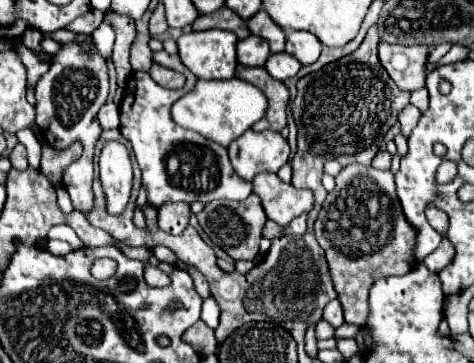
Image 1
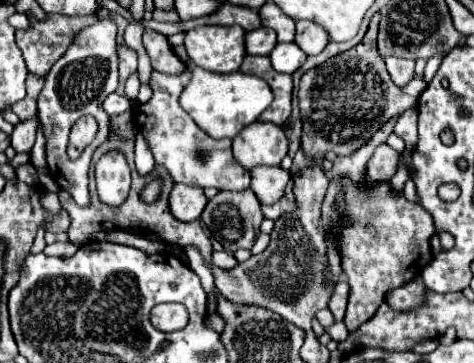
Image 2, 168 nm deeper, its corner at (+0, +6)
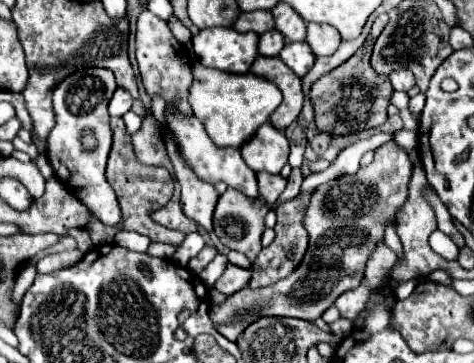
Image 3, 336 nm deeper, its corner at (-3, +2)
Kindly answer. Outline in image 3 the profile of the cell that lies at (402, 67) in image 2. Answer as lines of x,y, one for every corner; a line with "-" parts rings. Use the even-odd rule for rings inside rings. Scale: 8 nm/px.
409,69
393,71
389,75
389,79
391,79
391,85
395,91
409,91
415,85
415,77
413,77
413,73
409,73

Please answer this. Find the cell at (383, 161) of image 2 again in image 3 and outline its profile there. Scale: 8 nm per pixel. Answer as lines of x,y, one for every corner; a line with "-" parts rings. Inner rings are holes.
389,141
375,151
371,165
361,167
355,175
343,175
319,185
311,197
309,211
305,213
305,227
309,229
309,253
305,253
305,261
301,261
295,273
269,287
245,287
229,295
223,305
211,307
215,329
229,341
235,341
247,325
265,315
315,321
341,293
359,287
375,241
383,239
387,219
395,217
397,209
401,209
407,199
411,171
413,165
407,153

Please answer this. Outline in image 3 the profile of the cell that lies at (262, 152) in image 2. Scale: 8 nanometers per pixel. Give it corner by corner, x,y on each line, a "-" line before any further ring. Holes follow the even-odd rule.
265,123
245,145
241,145
241,155
251,169
255,167
255,173
281,173
289,157
289,141
283,131

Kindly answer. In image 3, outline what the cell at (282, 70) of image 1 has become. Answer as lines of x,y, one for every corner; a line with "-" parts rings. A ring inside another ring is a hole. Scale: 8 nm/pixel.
303,41
303,43
287,43
287,45
283,47
283,51
279,53
279,59
281,59
293,73
297,73
297,77
303,77
303,75
313,67
315,55
313,55
313,51
309,49
309,45

